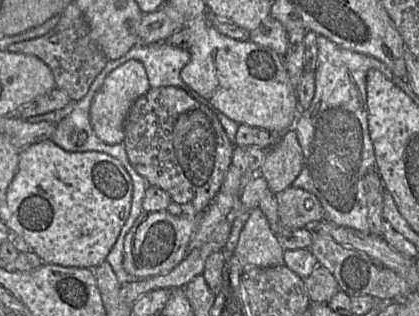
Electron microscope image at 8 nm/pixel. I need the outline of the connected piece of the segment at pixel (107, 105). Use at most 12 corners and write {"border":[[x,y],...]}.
{"border":[[129,60],[94,96],[90,119],[107,144],[124,141],[132,104],[149,89]]}

